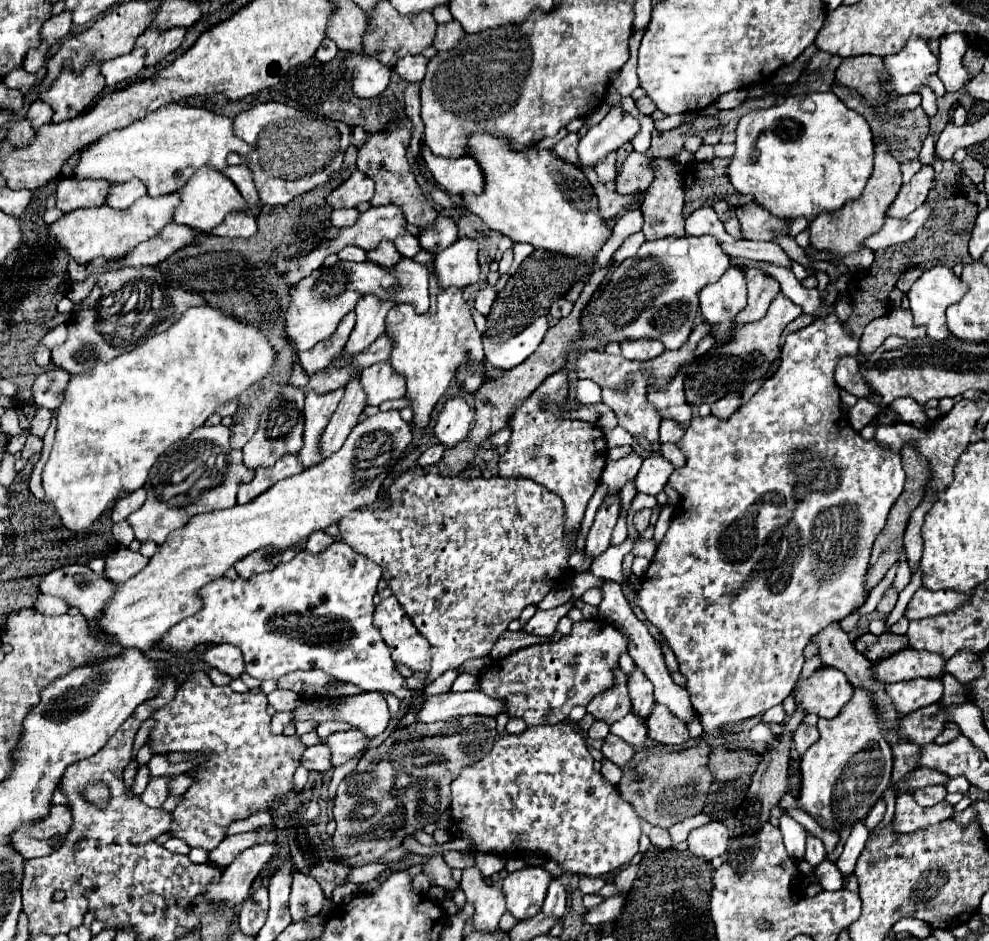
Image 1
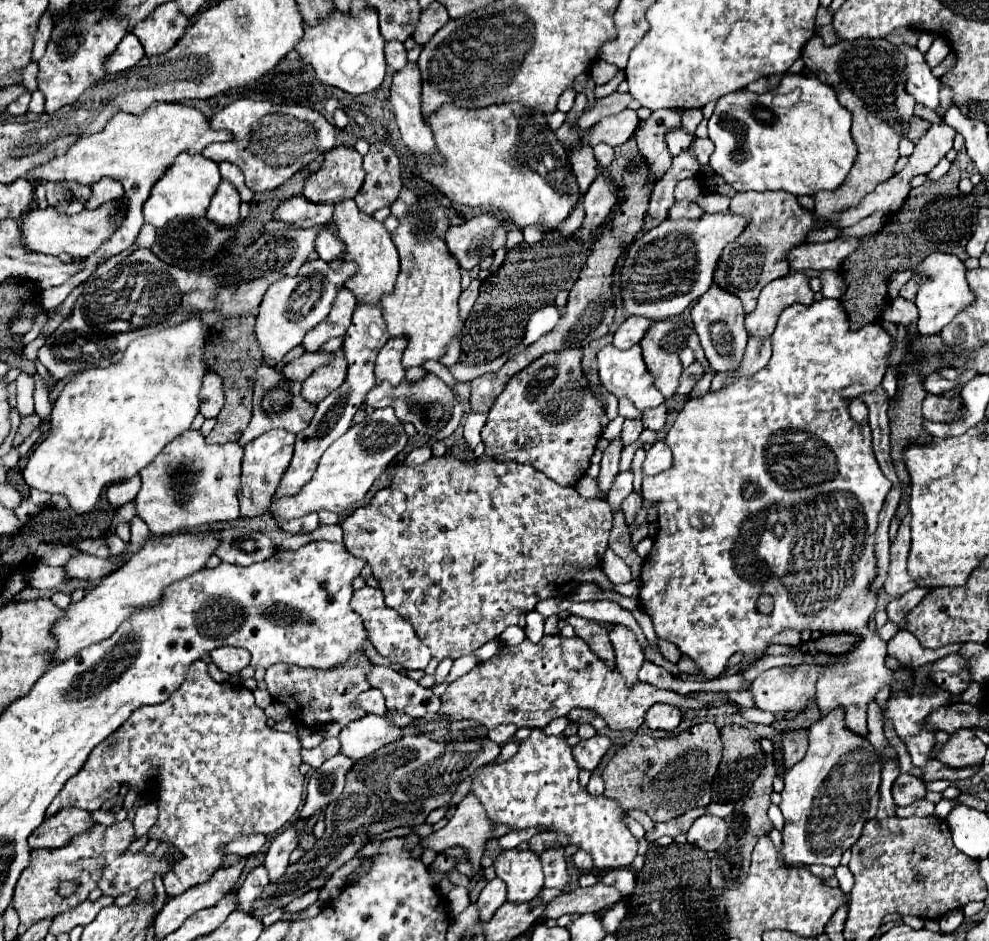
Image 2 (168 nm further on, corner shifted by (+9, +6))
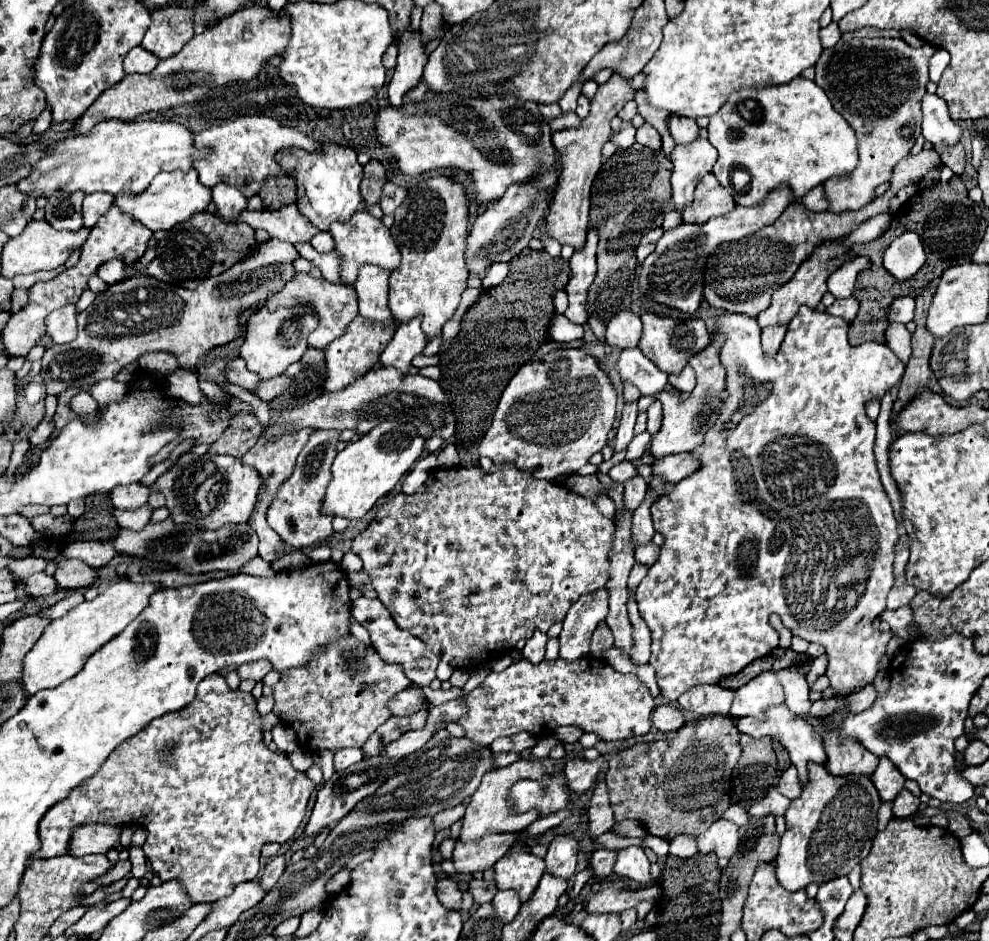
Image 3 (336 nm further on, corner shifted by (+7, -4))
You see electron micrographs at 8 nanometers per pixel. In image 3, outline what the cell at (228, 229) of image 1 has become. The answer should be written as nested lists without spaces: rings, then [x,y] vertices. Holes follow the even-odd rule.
[[[217,184],[213,190],[213,202],[219,208],[219,218],[223,222],[231,222],[239,212],[247,208],[247,198],[229,184]]]

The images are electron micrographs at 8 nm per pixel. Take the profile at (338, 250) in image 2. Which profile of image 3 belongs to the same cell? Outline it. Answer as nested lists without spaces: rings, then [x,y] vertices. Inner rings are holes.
[[[317,232],[313,238],[311,238],[311,246],[317,250],[317,252],[331,252],[335,242],[331,238],[329,232]]]

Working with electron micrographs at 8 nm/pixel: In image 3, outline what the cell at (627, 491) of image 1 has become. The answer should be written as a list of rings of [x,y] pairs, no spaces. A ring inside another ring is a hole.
[[[643,432],[643,434],[635,436],[635,438],[631,440],[631,444],[627,446],[627,460],[629,460],[629,462],[639,460],[639,458],[645,454],[645,450],[649,448],[649,442],[651,442],[651,434],[649,434],[649,432]]]

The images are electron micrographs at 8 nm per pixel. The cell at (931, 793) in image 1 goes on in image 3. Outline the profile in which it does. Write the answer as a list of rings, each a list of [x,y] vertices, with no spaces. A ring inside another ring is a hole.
[[[901,790],[897,794],[897,798],[893,800],[893,816],[895,818],[909,818],[919,810],[919,798],[913,796],[909,790]]]

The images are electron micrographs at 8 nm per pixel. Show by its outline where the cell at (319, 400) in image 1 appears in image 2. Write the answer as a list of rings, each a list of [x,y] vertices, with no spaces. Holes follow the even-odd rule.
[[[339,350],[335,362],[331,362],[329,366],[317,368],[317,370],[303,382],[301,396],[303,396],[309,404],[319,404],[327,394],[331,394],[333,390],[337,390],[343,380],[345,380],[345,356],[343,356],[341,350]]]

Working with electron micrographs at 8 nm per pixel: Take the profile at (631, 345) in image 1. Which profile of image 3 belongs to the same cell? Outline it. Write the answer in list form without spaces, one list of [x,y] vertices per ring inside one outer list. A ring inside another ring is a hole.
[[[631,310],[617,312],[607,322],[607,342],[617,348],[635,348],[641,338],[641,320]]]

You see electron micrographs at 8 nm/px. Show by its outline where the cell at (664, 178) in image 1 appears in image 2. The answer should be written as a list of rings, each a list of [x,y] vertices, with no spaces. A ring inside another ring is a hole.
[[[655,110],[649,120],[641,122],[635,136],[641,156],[647,164],[647,176],[651,182],[657,182],[673,162],[673,156],[667,150],[665,134],[681,126],[681,110]]]

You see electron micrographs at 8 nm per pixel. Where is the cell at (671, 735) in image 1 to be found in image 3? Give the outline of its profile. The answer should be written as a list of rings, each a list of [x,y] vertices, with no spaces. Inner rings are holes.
[[[669,704],[657,706],[653,712],[653,724],[661,730],[661,732],[677,732],[683,724],[685,724],[685,714]]]

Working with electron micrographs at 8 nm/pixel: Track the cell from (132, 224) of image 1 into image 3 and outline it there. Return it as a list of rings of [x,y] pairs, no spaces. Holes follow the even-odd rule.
[[[31,220],[19,236],[9,238],[9,242],[3,246],[3,270],[1,272],[5,278],[13,278],[17,274],[55,270],[65,264],[65,260],[71,256],[73,250],[83,246],[87,236],[89,236],[87,228],[81,228],[79,232],[67,232],[67,230],[55,230],[45,220],[41,220],[41,222]]]

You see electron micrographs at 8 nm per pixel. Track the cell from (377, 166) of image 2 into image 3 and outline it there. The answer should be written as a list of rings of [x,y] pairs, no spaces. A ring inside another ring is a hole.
[[[369,160],[365,166],[363,166],[363,180],[361,180],[361,196],[363,196],[363,202],[365,204],[377,204],[379,202],[379,196],[381,196],[381,188],[387,180],[385,176],[385,168],[379,160]]]

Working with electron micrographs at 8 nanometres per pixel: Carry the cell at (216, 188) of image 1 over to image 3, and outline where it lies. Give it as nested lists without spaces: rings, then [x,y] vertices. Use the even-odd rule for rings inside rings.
[[[191,168],[189,172],[161,172],[153,178],[153,182],[141,192],[133,194],[129,188],[119,192],[115,196],[115,206],[121,208],[121,212],[133,216],[141,224],[145,224],[149,230],[171,230],[175,224],[181,224],[183,220],[189,220],[193,214],[203,212],[211,200],[211,188],[203,186],[197,180],[197,172]]]

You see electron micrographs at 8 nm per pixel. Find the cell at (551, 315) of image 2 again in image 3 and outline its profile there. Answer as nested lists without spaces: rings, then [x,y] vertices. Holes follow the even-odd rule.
[[[557,314],[555,320],[551,322],[551,336],[549,338],[555,342],[571,342],[571,340],[579,340],[583,336],[585,336],[585,326],[571,324],[561,314]]]

